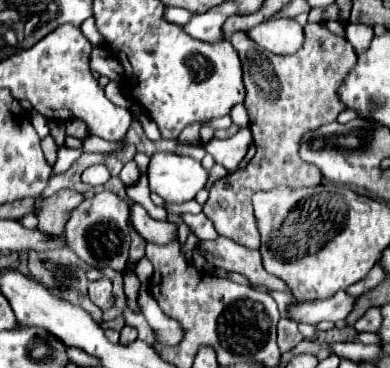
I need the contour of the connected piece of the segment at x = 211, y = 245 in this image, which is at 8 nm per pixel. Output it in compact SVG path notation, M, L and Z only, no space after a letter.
M218 237L214 241L198 241L196 245L200 249L200 255L208 263L212 263L214 267L224 269L224 271L242 273L256 287L286 291L284 281L280 281L278 277L272 277L270 273L264 271L264 267L260 265L260 253L258 251L246 249L246 247L234 243L232 239L226 239L226 237Z

